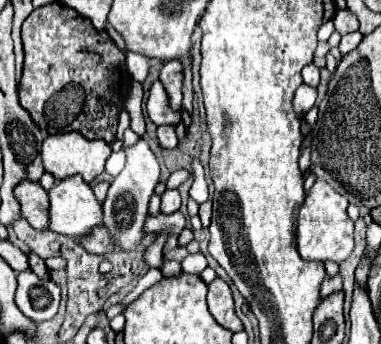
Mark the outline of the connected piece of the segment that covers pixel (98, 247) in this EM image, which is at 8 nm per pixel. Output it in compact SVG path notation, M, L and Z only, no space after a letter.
M104 226L96 228L96 232L92 232L92 236L88 236L88 240L80 240L80 244L84 244L84 250L92 252L92 254L106 254L106 252L114 250L112 238Z

